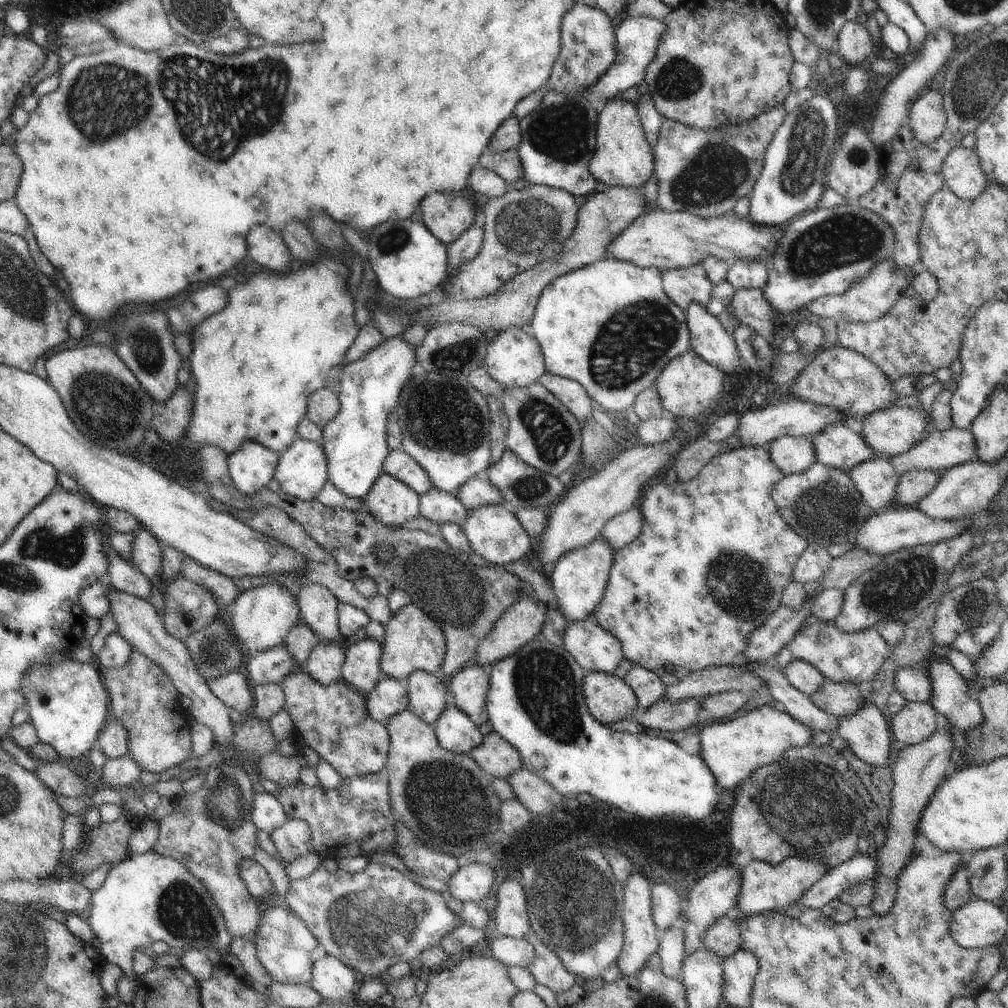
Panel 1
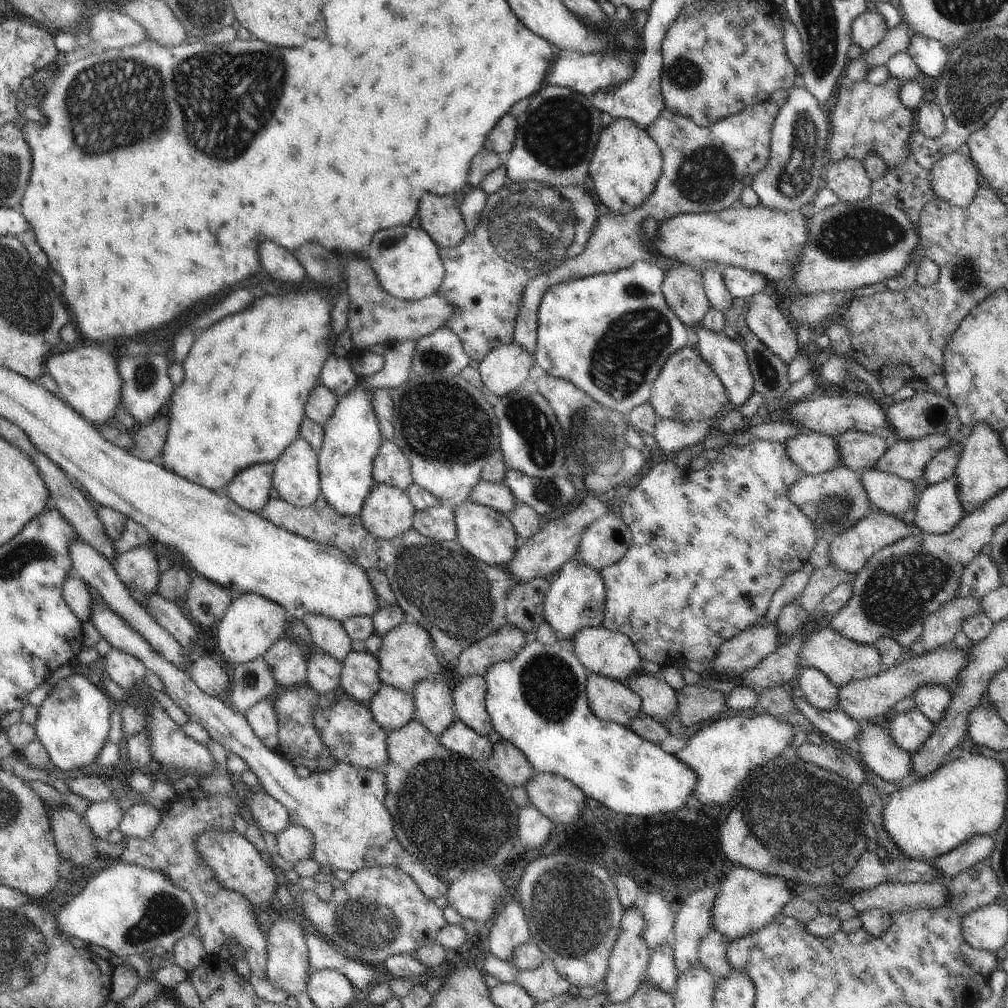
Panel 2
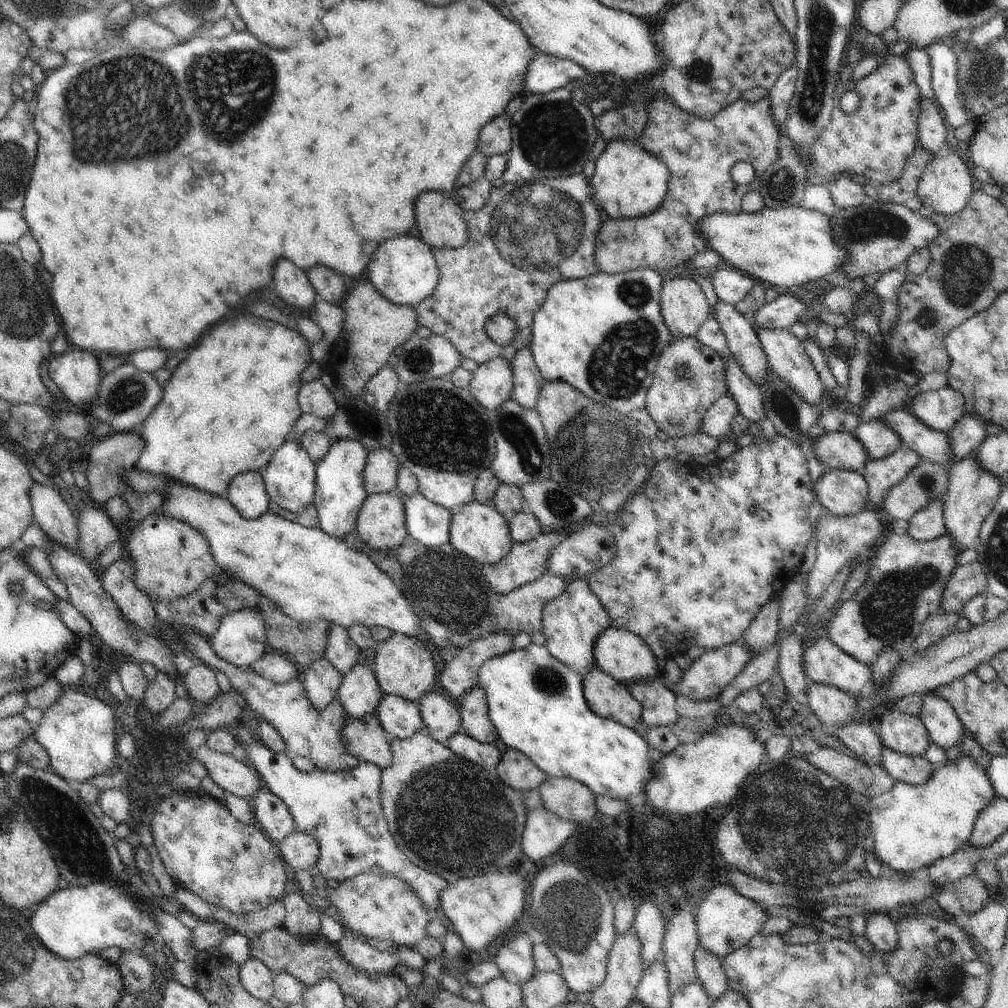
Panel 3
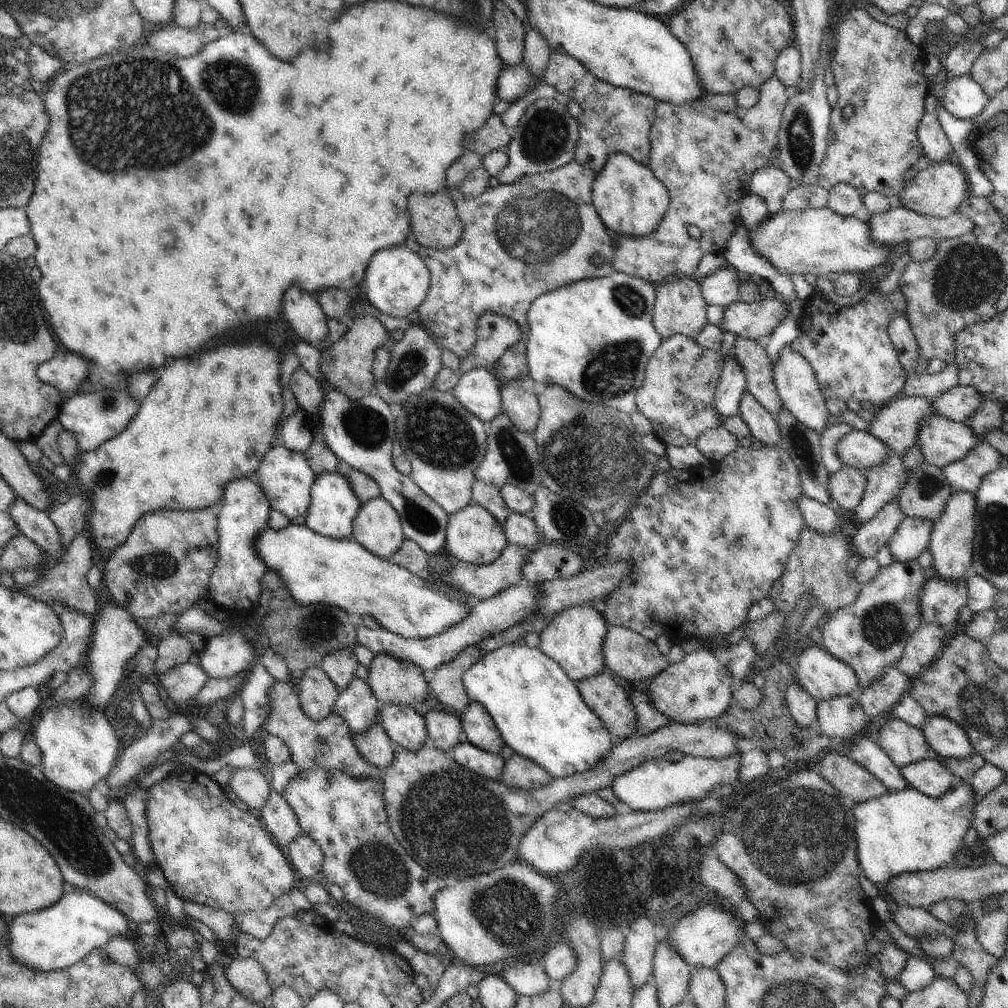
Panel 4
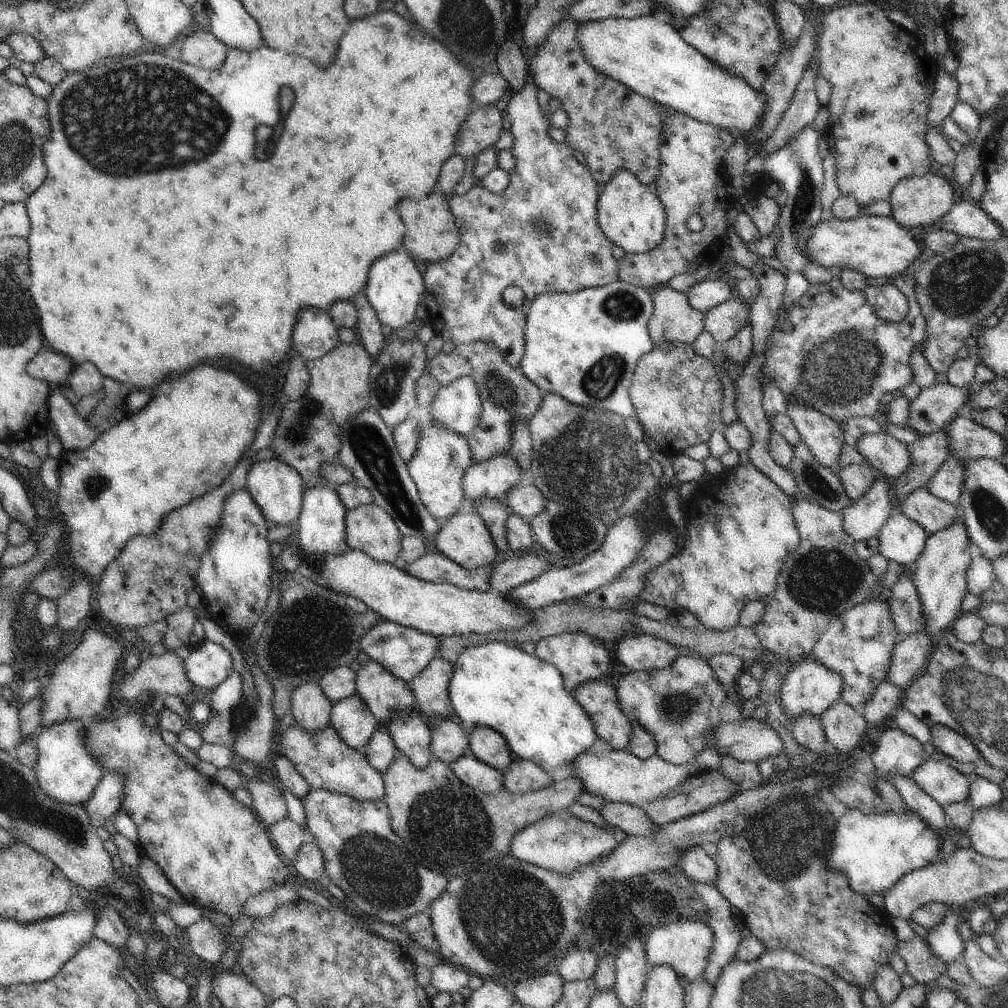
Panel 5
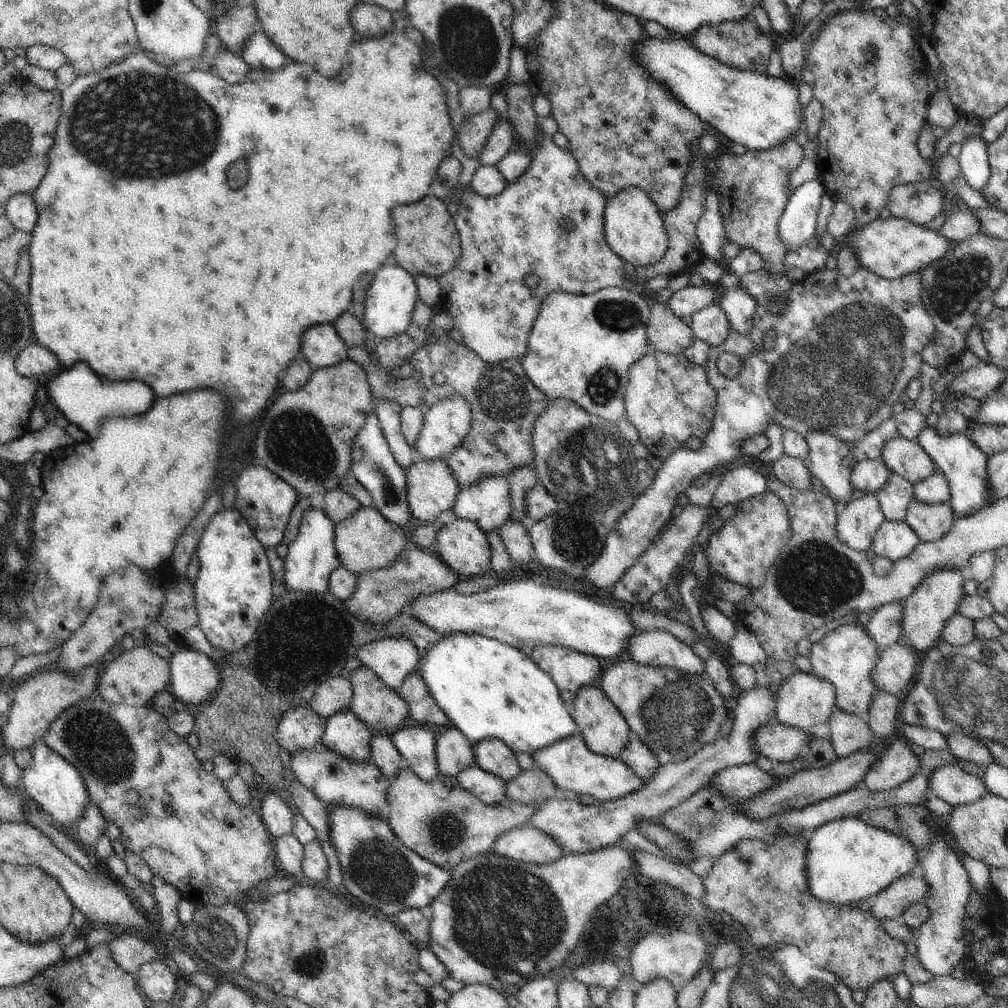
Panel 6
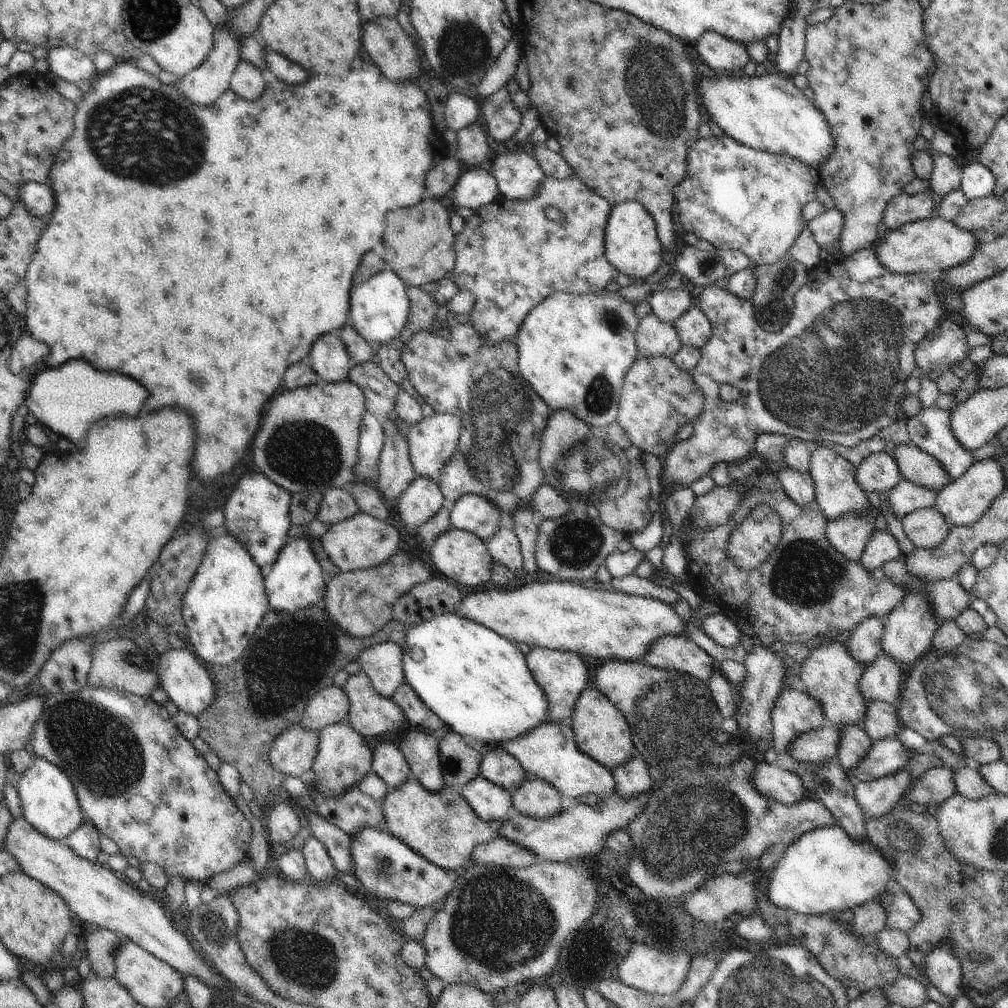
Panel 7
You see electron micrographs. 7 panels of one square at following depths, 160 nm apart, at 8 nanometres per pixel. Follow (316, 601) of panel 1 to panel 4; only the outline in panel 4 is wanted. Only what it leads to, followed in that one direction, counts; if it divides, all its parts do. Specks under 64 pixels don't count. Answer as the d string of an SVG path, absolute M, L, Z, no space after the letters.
M350 647L338 649L323 658L321 667L340 689L345 689L355 677L359 662Z

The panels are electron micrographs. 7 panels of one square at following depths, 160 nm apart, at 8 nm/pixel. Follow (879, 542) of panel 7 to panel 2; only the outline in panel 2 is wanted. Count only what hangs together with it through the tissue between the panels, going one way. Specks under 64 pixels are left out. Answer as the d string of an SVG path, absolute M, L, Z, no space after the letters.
M954 474L920 492L915 504L915 524L922 532L931 535L950 532L967 511L959 497L959 480Z

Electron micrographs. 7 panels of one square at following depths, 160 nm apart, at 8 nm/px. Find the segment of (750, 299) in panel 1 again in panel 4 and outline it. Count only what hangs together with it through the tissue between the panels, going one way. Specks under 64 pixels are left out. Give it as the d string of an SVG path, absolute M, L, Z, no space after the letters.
M793 342L787 344L781 350L778 355L777 363L773 368L773 379L776 385L778 396L781 398L783 405L794 414L794 416L809 426L812 430L815 430L818 434L822 435L822 432L826 430L826 420L829 409L826 408L822 391L819 389L819 382L816 378L816 373L812 368L810 362L806 360L799 352L793 349Z

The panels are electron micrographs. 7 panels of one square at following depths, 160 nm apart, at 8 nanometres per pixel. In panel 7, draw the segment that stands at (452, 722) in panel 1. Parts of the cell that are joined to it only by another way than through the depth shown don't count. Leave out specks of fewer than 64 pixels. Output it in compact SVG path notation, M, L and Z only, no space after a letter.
M480 774L470 780L461 793L483 821L504 822L514 813L511 794Z

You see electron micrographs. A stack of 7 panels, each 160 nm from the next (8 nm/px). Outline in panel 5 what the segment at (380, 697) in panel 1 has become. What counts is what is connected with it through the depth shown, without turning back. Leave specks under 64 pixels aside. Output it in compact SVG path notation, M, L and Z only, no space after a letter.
M415 710L390 720L385 726L400 755L406 755L415 767L424 768L432 758L431 730L426 719Z

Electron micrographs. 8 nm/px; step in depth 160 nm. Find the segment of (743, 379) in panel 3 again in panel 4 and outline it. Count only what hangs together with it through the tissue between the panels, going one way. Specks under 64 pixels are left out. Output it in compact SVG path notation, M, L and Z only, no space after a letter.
M748 390L742 395L739 414L748 425L751 435L768 446L781 445L780 427L771 412Z

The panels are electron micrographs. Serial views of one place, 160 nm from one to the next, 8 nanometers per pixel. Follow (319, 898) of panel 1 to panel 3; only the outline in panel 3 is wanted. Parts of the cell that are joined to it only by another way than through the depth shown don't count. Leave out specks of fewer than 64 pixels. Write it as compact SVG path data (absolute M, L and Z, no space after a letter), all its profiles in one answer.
M360 873L339 883L335 890L324 889L320 896L324 902L336 906L346 934L355 935L364 941L376 938L396 942L399 948L414 948L419 940L428 936L426 926L430 922L429 912L432 910L427 910L411 886L394 873Z

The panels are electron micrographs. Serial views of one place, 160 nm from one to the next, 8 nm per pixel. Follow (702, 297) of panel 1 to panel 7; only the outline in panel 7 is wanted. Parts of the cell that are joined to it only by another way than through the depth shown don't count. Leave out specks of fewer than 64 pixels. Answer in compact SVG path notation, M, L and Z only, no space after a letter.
M649 313L640 319L637 333L637 358L676 356L683 344L677 328Z

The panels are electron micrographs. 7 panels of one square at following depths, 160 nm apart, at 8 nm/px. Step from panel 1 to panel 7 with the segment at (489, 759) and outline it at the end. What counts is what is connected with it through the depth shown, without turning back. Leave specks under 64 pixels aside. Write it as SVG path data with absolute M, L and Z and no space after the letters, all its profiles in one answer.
M535 776L535 778L527 779L520 785L512 794L512 810L515 813L520 813L528 817L543 819L550 818L558 813L561 813L562 808L562 795L558 789L555 789L549 782L542 780Z

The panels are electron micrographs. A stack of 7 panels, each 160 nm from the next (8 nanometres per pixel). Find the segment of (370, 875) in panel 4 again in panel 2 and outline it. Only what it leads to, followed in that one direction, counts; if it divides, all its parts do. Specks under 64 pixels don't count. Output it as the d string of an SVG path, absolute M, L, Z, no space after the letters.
M95 600L89 620L112 647L133 654L147 666L149 672L158 674L164 683L163 692L184 710L190 721L203 726L226 751L237 754L247 762L260 780L259 788L288 809L290 822L306 827L313 834L313 858L321 866L329 866L332 870L344 869L351 873L370 867L398 867L414 879L426 898L435 900L446 894L448 882L441 881L428 871L418 857L410 854L400 844L385 804L385 773L338 762L330 770L311 773L307 778L298 777L295 767L262 744L243 713L230 708L218 697L211 697L200 690L188 672L178 669L174 663L154 653L150 643L134 632L109 605L100 605Z

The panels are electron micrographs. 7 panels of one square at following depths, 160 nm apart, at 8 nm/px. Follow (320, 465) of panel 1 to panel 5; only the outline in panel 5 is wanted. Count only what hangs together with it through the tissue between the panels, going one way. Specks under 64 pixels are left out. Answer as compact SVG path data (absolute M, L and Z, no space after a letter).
M278 457L261 460L252 464L248 471L244 488L252 495L265 519L271 525L286 526L295 524L302 510L305 482L299 472Z

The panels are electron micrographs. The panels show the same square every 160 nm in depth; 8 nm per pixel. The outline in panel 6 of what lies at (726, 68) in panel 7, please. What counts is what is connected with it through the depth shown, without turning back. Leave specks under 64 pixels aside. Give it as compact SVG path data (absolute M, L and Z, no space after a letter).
M744 17L741 21L728 21L718 26L700 26L694 32L694 48L708 54L725 65L736 67L743 71L757 72L766 75L768 61L772 56L772 38L769 34L762 33L753 17Z

